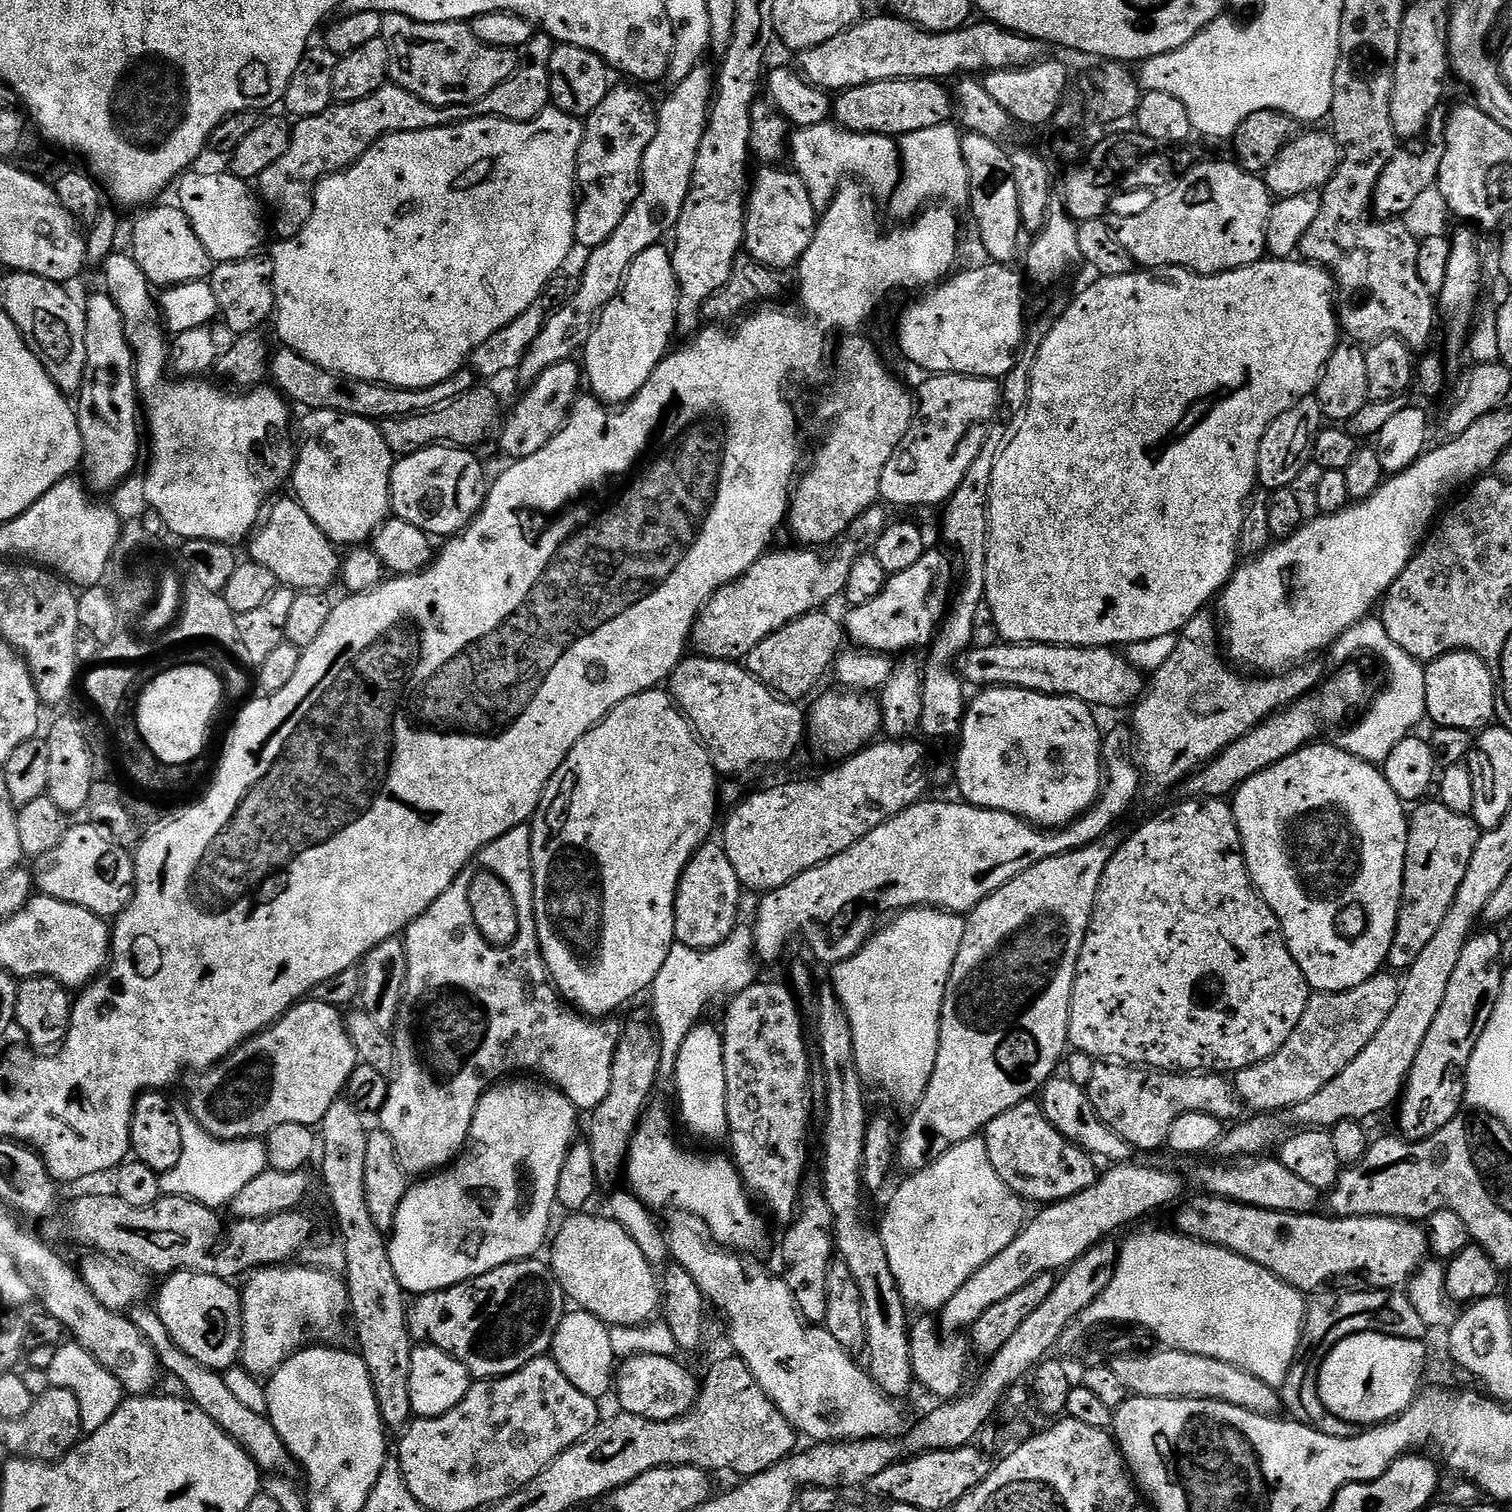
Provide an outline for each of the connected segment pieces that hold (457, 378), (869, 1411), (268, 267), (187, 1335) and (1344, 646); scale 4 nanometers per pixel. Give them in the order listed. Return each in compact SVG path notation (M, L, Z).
M280 346L270 356L270 380L273 385L293 405L301 404L304 410L334 410L344 414L365 416L368 420L382 421L389 416L414 416L417 412L428 412L440 404L458 398L458 394L466 394L477 387L478 377L471 367L465 366L456 372L446 382L438 382L438 386L409 390L407 388L392 388L389 384L375 384L369 380L359 380L343 376L341 372L330 370L302 358L293 348Z
M673 1211L673 1216L669 1218L668 1224L666 1223L666 1233L668 1238L669 1250L671 1252L671 1259L675 1263L681 1264L686 1270L693 1275L694 1281L698 1284L698 1289L700 1289L702 1295L704 1295L705 1301L711 1307L716 1307L718 1311L724 1315L724 1320L728 1323L728 1340L732 1343L731 1351L735 1355L741 1356L746 1362L746 1366L750 1366L750 1372L754 1374L754 1378L758 1382L758 1386L762 1386L762 1390L767 1396L772 1399L774 1404L778 1406L782 1415L784 1415L788 1421L793 1424L797 1433L801 1437L809 1436L809 1441L812 1442L831 1442L833 1440L867 1440L869 1438L888 1438L893 1434L892 1432L899 1433L901 1429L905 1427L904 1424L904 1408L899 1399L893 1398L872 1379L872 1374L870 1371L865 1370L860 1364L855 1360L853 1353L842 1346L842 1342L838 1342L838 1338L834 1338L834 1334L830 1334L828 1329L823 1326L813 1326L800 1315L798 1306L796 1305L796 1299L794 1294L790 1290L790 1286L786 1281L784 1281L783 1275L777 1274L776 1276L772 1272L768 1272L768 1268L760 1260L755 1260L757 1258L755 1255L741 1254L739 1251L733 1250L731 1247L727 1247L720 1244L716 1240L714 1234L711 1232L710 1226L702 1220L701 1217L696 1216L694 1213Z
M260 254L244 260L217 263L213 267L210 283L217 296L219 315L228 323L232 334L243 334L261 329L264 323L273 319L276 311L276 290L274 288L274 265L271 259L264 260Z
M173 1272L160 1288L154 1307L162 1318L170 1338L186 1354L198 1358L202 1366L225 1370L239 1361L244 1341L244 1305L235 1283L205 1272Z
M1369 618L1360 621L1359 624L1350 626L1337 639L1330 649L1330 655L1337 660L1337 665L1344 666L1355 656L1360 656L1363 652L1373 652L1376 656L1384 659L1384 664L1388 667L1388 685L1384 688L1384 693L1377 695L1373 699L1370 707L1353 723L1345 727L1339 733L1338 747L1343 752L1354 754L1362 758L1367 764L1383 765L1386 758L1408 736L1417 731L1420 723L1426 720L1426 678L1424 677L1425 665L1416 660L1388 637L1384 629L1384 621L1380 618Z

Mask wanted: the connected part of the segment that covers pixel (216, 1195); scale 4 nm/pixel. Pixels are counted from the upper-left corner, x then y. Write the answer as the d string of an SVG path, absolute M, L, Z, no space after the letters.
M173 1105L182 1133L182 1153L176 1166L160 1178L163 1195L184 1196L198 1201L207 1208L223 1209L248 1186L258 1174L269 1167L265 1141L254 1139L221 1140L211 1135L194 1118L187 1105Z

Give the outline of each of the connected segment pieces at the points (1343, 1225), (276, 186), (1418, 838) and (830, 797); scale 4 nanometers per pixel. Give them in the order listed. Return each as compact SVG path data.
M1196 1194L1196 1197L1193 1198L1193 1200L1185 1199L1183 1203L1179 1205L1180 1213L1176 1216L1176 1224L1174 1224L1175 1231L1179 1232L1181 1236L1189 1236L1192 1240L1202 1240L1206 1242L1207 1244L1217 1244L1220 1248L1226 1248L1230 1249L1232 1252L1237 1252L1240 1255L1244 1255L1246 1257L1250 1257L1254 1261L1258 1261L1261 1265L1264 1267L1267 1267L1271 1269L1273 1273L1275 1273L1276 1276L1281 1276L1285 1281L1287 1281L1288 1284L1293 1284L1295 1288L1300 1289L1301 1292L1305 1294L1312 1294L1315 1293L1317 1290L1323 1289L1325 1286L1323 1284L1328 1284L1331 1282L1331 1280L1336 1280L1339 1278L1339 1276L1352 1276L1355 1274L1355 1272L1365 1272L1366 1275L1368 1275L1368 1280L1373 1289L1376 1290L1396 1290L1399 1289L1401 1286L1407 1285L1409 1280L1415 1275L1417 1271L1421 1268L1421 1265L1424 1264L1426 1257L1429 1255L1430 1252L1430 1237L1425 1231L1423 1227L1419 1223L1413 1222L1411 1220L1399 1220L1398 1218L1394 1218L1393 1216L1341 1216L1337 1218L1335 1215L1327 1214L1328 1216L1320 1216L1321 1214L1313 1214L1310 1212L1275 1212L1274 1210L1266 1210L1265 1208L1255 1208L1254 1206L1250 1206L1249 1204L1239 1204L1238 1202L1234 1200L1227 1200L1226 1198L1222 1198L1221 1196L1210 1196L1207 1194Z
M540 30L532 35L530 42L525 44L522 49L522 59L519 61L516 72L502 86L494 86L486 98L478 102L469 104L451 104L445 108L436 108L433 104L427 104L418 94L395 82L389 82L370 98L358 98L358 102L346 102L345 104L333 102L322 114L306 116L295 121L292 130L292 141L290 150L270 166L258 178L258 195L261 201L266 205L267 211L276 219L276 232L280 238L294 238L306 226L306 222L312 213L312 197L316 194L316 186L326 176L332 175L333 172L342 172L345 168L358 162L370 146L374 146L382 137L390 132L417 132L427 128L445 128L447 124L459 124L462 120L476 120L479 116L500 116L503 120L533 120L538 118L552 104L552 91L550 90L550 62L552 61L552 50L554 41L547 32Z
M1439 799L1420 802L1411 809L1408 821L1408 845L1404 867L1404 889L1396 923L1396 937L1388 951L1387 963L1393 969L1407 970L1418 962L1422 949L1433 940L1434 934L1446 922L1446 914L1454 906L1458 888L1470 870L1470 858L1478 846L1482 829L1471 815L1450 810Z
M884 738L869 744L847 760L829 767L832 769L817 780L776 784L773 788L764 788L761 792L746 797L744 801L741 799L724 824L722 837L724 849L741 885L745 889L753 888L756 894L773 892L775 888L786 886L786 882L798 878L798 874L842 854L850 846L854 846L854 842L870 834L870 830L882 826L882 822L894 818L899 812L915 804L927 793L924 791L928 788L924 781L924 748L915 744L916 742L912 738Z

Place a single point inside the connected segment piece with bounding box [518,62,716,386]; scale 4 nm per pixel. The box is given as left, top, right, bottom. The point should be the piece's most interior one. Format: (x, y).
(666, 176)

